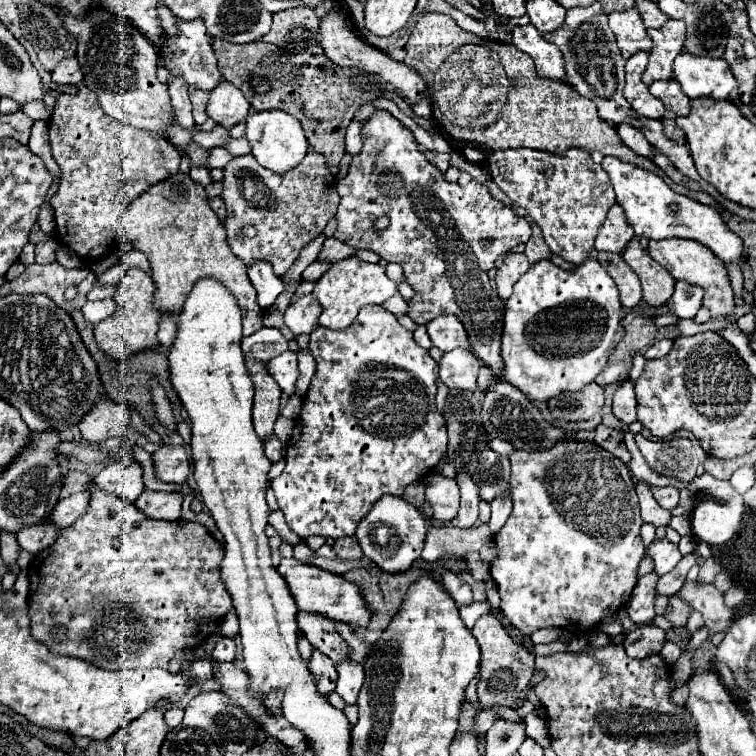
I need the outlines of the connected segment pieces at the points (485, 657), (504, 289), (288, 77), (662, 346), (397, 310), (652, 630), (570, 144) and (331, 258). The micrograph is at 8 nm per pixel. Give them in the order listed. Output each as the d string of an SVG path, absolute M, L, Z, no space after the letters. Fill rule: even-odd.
M493 614L481 616L473 626L473 636L477 638L481 646L481 668L479 668L479 684L477 684L477 696L479 702L489 708L495 704L513 706L519 694L529 686L531 674L535 670L534 658L537 655L546 656L555 652L565 652L570 640L555 641L549 644L534 645L532 650L525 648L523 644L515 642L509 632L501 626L501 622Z
M509 252L499 268L497 268L497 276L495 276L495 284L497 284L497 294L499 298L507 300L511 296L513 284L529 270L529 262L527 256L523 252Z
M213 38L211 46L223 78L233 82L255 110L285 110L301 122L309 146L317 154L325 156L331 174L337 174L337 166L345 154L345 128L355 110L383 92L393 92L393 86L387 86L387 82L383 82L377 74L337 66L325 56L319 44L313 44L299 54L289 54L263 40L233 44Z
M663 338L663 340L655 342L653 346L649 346L643 356L645 356L647 360L651 360L651 358L663 358L671 348L673 348L673 340L671 340L671 338Z
M400 293L393 295L389 300L385 301L382 306L387 311L395 314L397 318L407 313L408 310L408 304L400 295Z
M647 624L647 626L641 626L641 628L633 630L623 640L623 646L627 650L627 656L631 656L631 658L645 658L645 656L659 654L665 642L667 642L667 632L661 630L659 626Z
M431 12L421 16L405 44L405 60L425 74L435 124L449 138L479 142L491 150L523 146L551 154L565 154L569 148L599 150L603 156L617 156L623 162L657 174L657 166L649 158L625 146L615 126L597 116L591 100L561 80L539 76L531 58L513 44L475 36L475 42L459 46L447 58L447 22L453 22L453 18L445 14Z
M325 238L323 242L323 248L317 256L317 262L337 262L337 260L343 260L347 256L353 256L355 254L355 248L339 242L337 238Z

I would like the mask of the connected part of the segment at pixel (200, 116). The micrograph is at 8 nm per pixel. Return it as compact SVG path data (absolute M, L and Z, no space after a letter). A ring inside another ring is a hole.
M189 86L189 98L191 98L191 104L193 104L193 118L197 124L203 124L207 120L207 114L205 114L205 104L207 104L207 98L209 98L209 92L203 92L195 86Z

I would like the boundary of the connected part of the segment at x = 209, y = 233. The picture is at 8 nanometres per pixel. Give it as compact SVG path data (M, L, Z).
M175 174L167 182L159 182L141 194L121 218L117 226L117 238L133 244L141 250L151 266L151 278L155 282L153 306L161 314L171 314L177 318L187 300L187 294L201 278L215 278L235 296L243 314L243 336L259 330L263 310L257 304L257 292L247 278L247 266L241 258L231 254L225 238L225 228L215 212L207 204L205 188L193 182L187 174Z

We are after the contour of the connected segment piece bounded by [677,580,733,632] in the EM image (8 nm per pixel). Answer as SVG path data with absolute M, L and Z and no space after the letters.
M685 580L677 596L687 602L693 610L699 610L711 632L723 630L733 620L733 610L723 604L723 596L713 584L703 584L699 580Z

